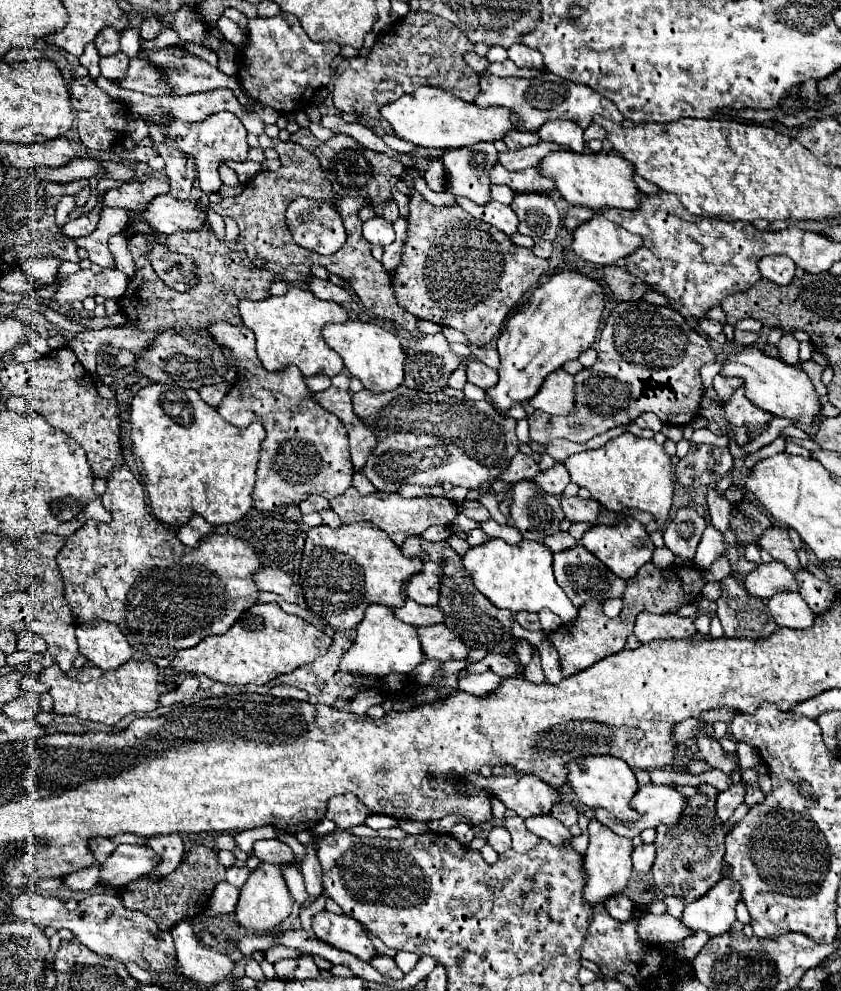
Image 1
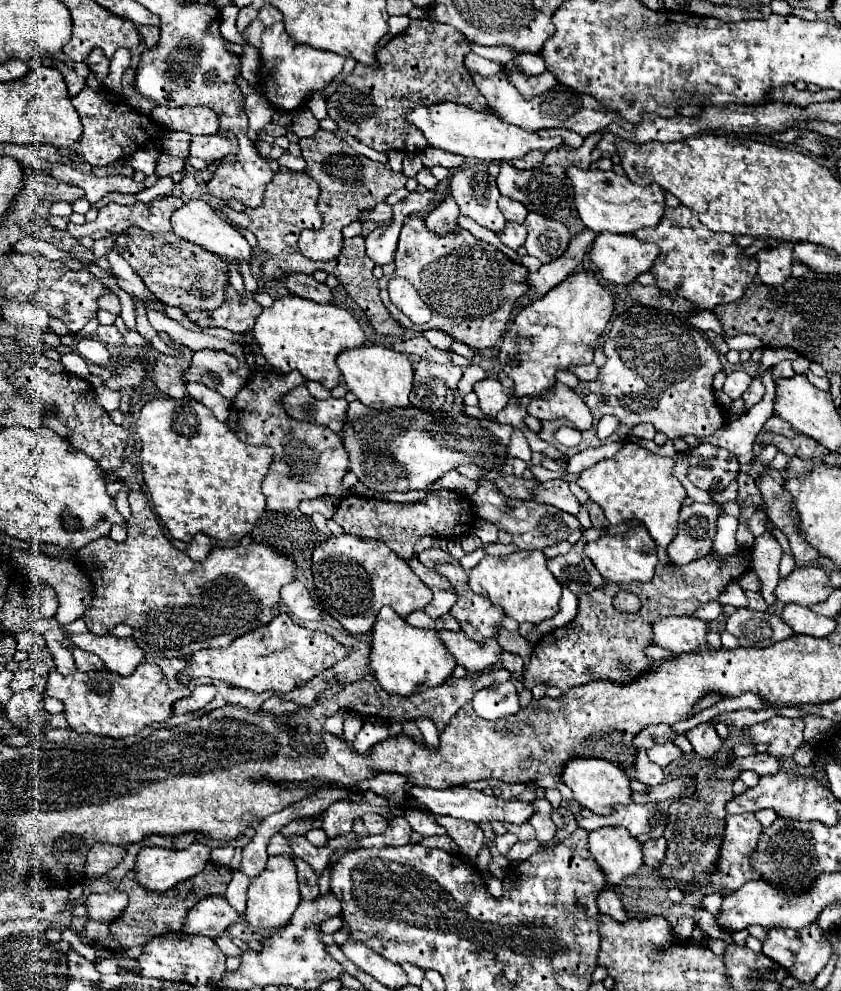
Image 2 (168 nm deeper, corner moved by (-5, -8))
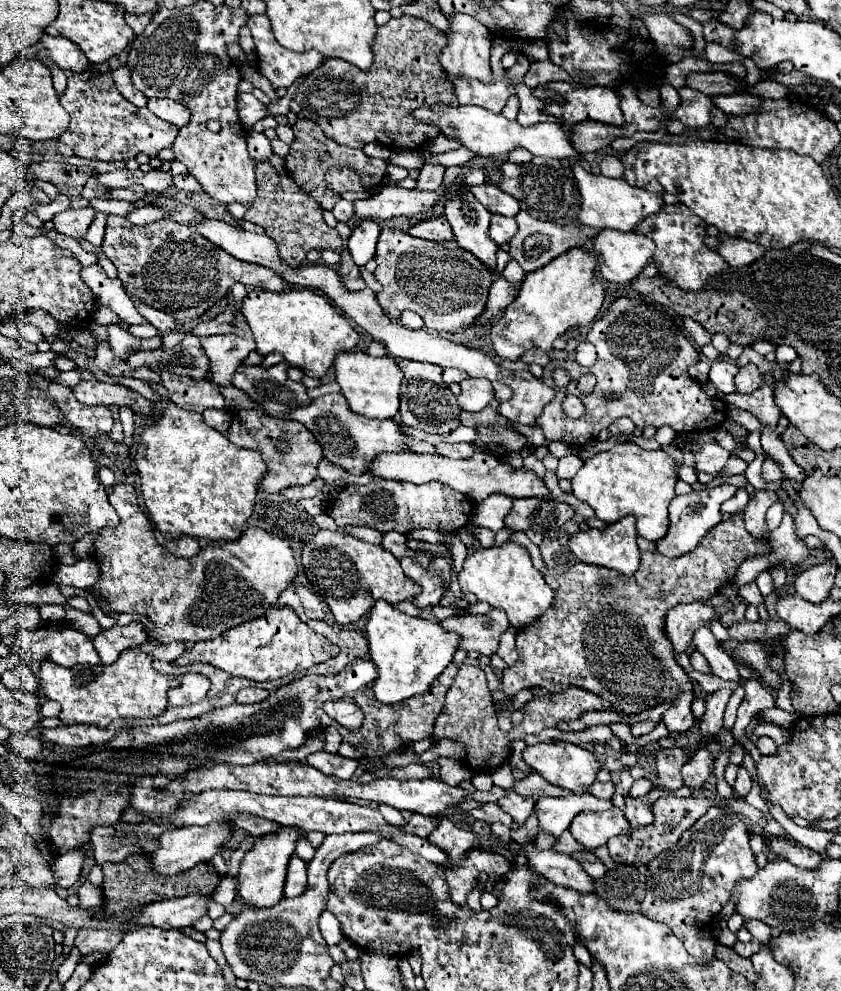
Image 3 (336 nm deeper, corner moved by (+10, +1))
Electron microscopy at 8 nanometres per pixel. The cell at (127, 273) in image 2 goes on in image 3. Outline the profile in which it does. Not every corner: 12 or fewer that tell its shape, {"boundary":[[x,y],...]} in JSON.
{"boundary":[[135,300],[137,310],[159,332],[177,328],[169,314]]}

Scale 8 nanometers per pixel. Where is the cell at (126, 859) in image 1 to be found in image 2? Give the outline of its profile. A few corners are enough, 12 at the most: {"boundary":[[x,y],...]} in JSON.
{"boundary":[[148,847],[136,879],[148,891],[168,891],[204,871],[212,849]]}

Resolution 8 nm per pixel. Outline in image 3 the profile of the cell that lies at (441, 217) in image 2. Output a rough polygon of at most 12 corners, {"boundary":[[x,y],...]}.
{"boundary":[[445,214],[421,220],[409,234],[425,240],[453,240]]}

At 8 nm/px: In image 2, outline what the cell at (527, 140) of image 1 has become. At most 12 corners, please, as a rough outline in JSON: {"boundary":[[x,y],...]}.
{"boundary":[[532,151],[520,161],[512,161],[516,169],[536,169],[544,153]]}

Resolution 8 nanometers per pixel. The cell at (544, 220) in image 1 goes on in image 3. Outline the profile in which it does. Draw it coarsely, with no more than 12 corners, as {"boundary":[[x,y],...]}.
{"boundary":[[521,210],[509,254],[525,272],[589,238]]}

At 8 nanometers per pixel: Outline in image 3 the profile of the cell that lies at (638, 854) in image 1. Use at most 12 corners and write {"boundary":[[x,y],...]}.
{"boundary":[[653,788],[649,796],[627,796],[625,818],[631,828],[653,822],[651,802],[663,796],[663,790]]}

